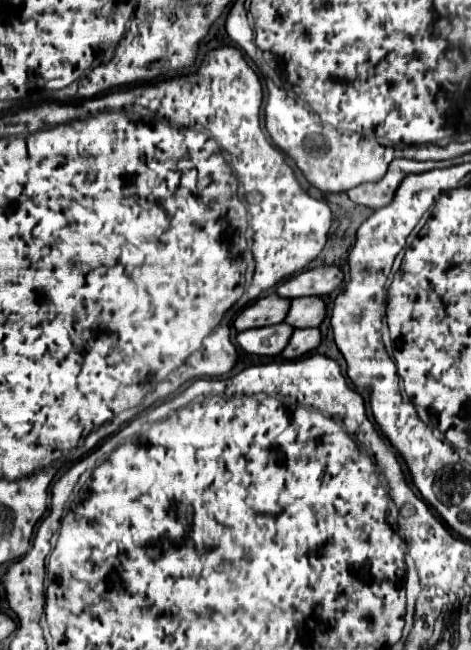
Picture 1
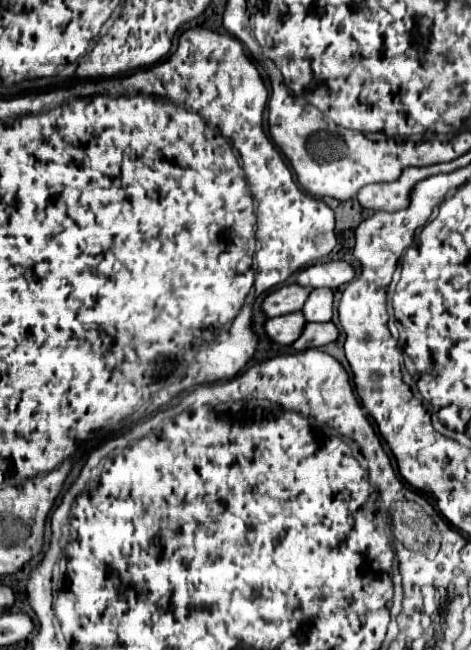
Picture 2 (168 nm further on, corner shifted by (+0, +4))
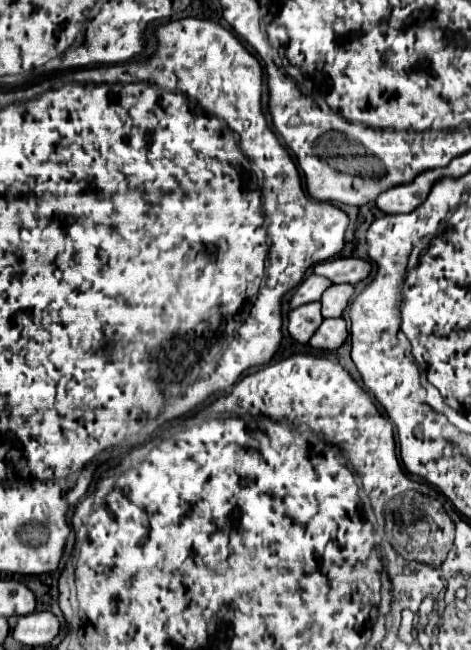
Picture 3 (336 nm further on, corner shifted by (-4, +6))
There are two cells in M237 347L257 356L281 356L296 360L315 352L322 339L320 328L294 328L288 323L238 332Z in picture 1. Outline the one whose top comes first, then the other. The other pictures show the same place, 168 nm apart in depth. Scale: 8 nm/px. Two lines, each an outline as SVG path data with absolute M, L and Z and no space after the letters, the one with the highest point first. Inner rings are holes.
M275 323L267 327L245 329L238 332L237 347L257 356L281 356L295 330L288 323Z
M295 328L288 345L282 350L281 357L285 360L296 360L308 356L320 345L320 339L322 339L320 328Z

